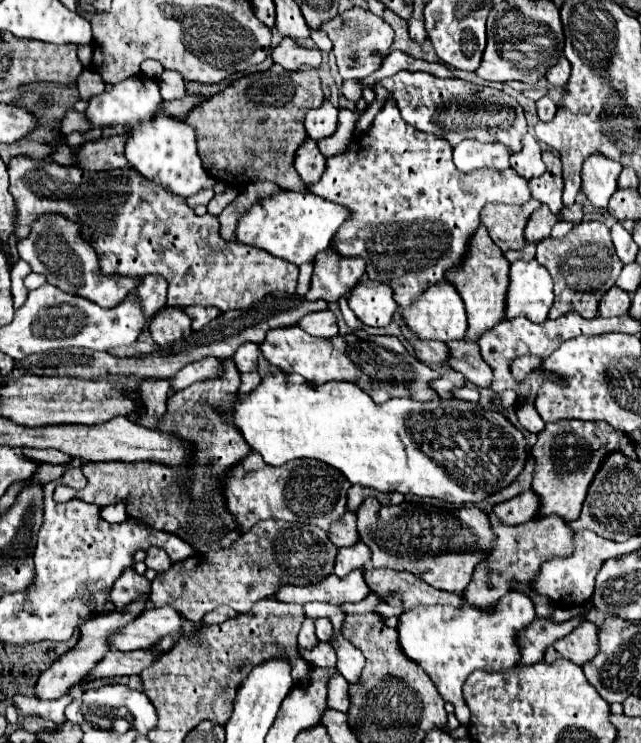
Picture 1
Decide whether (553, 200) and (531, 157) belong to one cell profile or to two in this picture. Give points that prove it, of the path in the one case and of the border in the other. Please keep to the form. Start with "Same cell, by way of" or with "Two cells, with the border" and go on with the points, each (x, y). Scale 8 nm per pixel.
Two cells, with the border (527, 179), (539, 177), (541, 176), (541, 174), (545, 173), (546, 166), (542, 159), (542, 151), (544, 148)

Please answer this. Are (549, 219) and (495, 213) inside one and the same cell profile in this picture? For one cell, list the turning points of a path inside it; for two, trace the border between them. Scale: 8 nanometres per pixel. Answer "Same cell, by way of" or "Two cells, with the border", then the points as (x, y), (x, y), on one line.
Two cells, with the border (526, 243), (524, 231), (527, 227), (529, 218), (533, 215), (533, 212), (535, 212), (535, 210), (538, 210), (542, 205)

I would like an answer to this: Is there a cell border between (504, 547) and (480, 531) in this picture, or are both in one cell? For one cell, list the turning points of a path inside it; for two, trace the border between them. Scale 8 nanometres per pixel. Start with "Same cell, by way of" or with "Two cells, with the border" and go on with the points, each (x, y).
Two cells, with the border (466, 587), (471, 583), (475, 568), (488, 559), (488, 552), (492, 551), (492, 545), (497, 541), (489, 515), (484, 510)

